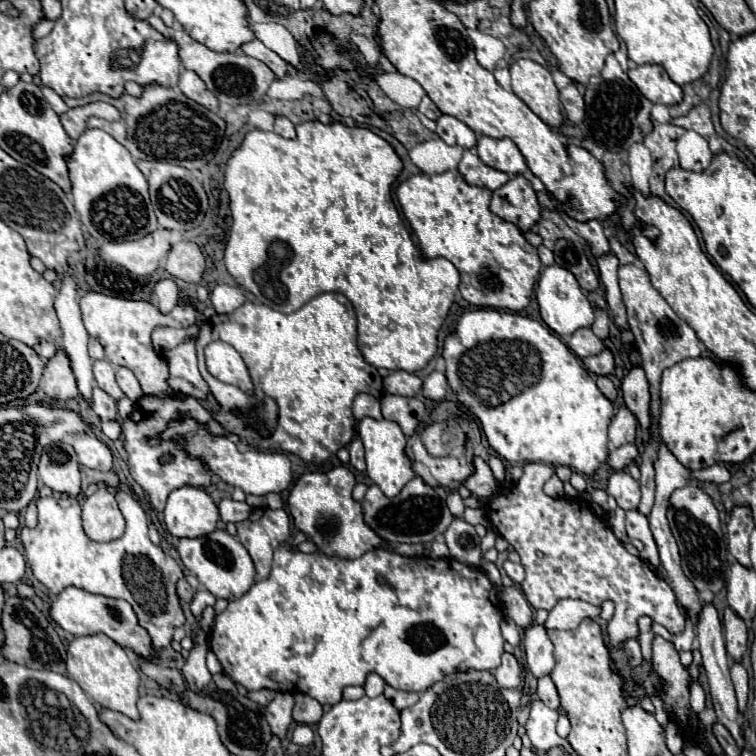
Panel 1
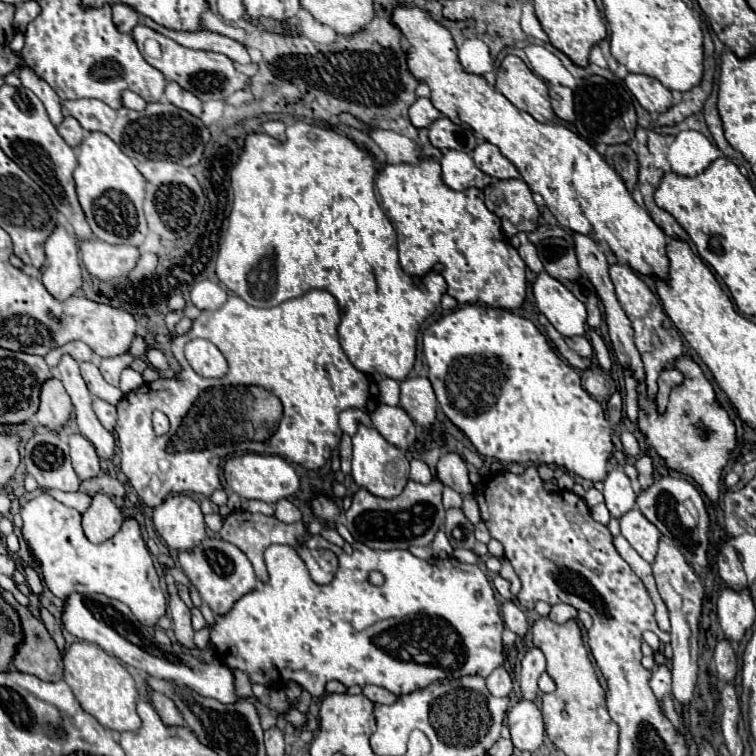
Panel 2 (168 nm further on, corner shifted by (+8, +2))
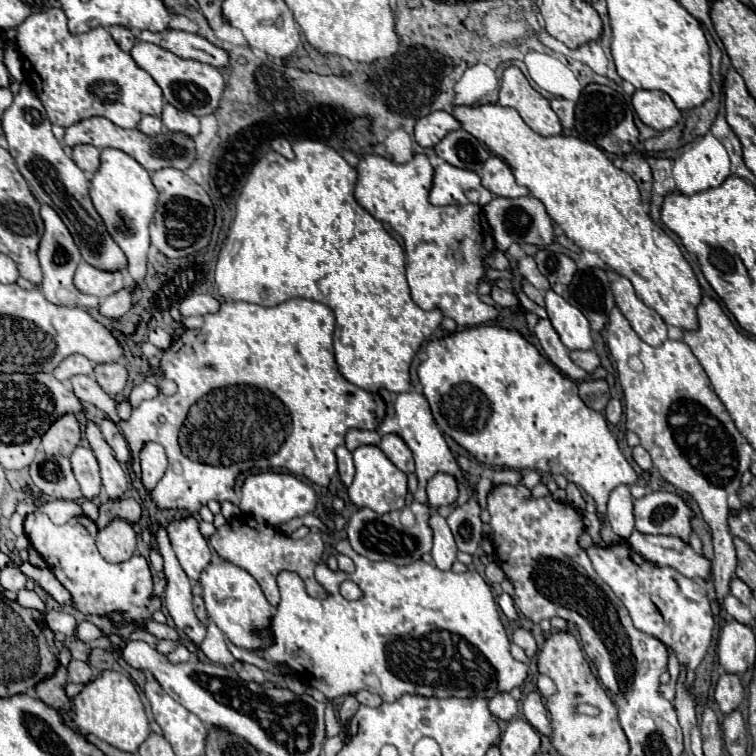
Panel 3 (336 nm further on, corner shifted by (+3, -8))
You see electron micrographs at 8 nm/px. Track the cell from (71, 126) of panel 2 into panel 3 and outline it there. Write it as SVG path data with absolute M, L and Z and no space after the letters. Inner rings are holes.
M78 145L72 149L72 159L86 175L94 175L100 165L100 151L92 145Z

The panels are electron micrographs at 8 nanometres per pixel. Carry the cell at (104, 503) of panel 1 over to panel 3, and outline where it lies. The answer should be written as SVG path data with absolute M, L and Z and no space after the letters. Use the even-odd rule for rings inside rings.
M114 519L108 527L100 529L96 543L108 563L128 561L136 553L136 533L124 519Z

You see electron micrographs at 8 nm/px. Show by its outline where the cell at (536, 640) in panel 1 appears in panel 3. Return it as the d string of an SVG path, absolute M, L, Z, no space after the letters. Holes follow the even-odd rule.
M536 691L528 693L528 697L524 699L524 717L540 735L546 735L546 737L552 735L552 725L550 725L548 711L542 703L540 693L536 693Z

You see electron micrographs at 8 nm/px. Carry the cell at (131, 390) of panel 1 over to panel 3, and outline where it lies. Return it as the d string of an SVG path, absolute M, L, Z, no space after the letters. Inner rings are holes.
M104 363L104 365L94 365L94 375L98 385L108 393L108 395L118 395L122 393L126 385L126 367L124 363Z

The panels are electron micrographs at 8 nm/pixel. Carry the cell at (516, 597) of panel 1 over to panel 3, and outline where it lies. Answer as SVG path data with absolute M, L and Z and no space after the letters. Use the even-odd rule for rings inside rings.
M518 627L518 629L514 629L514 639L512 639L530 659L536 655L536 651L538 651L538 647L536 647L536 641L534 641L534 637L526 631L526 629L522 629L522 627Z

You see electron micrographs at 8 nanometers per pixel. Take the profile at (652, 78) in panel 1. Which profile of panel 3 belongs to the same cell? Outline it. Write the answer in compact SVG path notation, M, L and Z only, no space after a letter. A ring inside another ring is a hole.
M636 91L632 95L632 105L640 117L636 117L634 121L640 131L640 143L644 143L648 137L654 137L656 131L666 131L668 127L674 127L682 117L674 101L662 91ZM650 127L656 131L652 131Z

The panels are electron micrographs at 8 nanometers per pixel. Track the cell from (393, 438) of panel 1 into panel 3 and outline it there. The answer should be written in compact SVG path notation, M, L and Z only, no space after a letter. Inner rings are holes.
M374 445L358 447L354 453L354 467L356 475L352 485L348 487L348 497L356 507L370 507L378 515L384 515L388 511L396 511L404 507L406 497L406 475Z

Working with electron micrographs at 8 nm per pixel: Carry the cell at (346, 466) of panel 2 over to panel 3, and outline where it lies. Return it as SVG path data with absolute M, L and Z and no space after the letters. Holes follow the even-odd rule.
M342 445L338 447L336 451L336 463L338 463L338 473L340 473L340 479L342 483L348 487L354 479L354 461L352 461L352 453Z

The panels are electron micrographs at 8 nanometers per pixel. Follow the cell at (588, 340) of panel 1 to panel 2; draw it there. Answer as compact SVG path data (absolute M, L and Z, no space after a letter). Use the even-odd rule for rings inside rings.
M565 337L565 341L567 341L567 345L573 349L573 351L577 351L581 357L591 357L593 355L593 347L591 347L591 343L589 343L589 339L587 337Z

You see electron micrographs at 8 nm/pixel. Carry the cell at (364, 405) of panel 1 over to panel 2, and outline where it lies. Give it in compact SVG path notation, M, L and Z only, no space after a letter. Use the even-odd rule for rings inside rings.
M345 409L345 411L339 415L339 427L343 429L343 433L347 433L347 435L351 435L351 437L357 433L357 425L359 425L359 423L363 423L363 425L367 425L367 427L373 425L369 413L365 413L365 411L361 411L361 409Z

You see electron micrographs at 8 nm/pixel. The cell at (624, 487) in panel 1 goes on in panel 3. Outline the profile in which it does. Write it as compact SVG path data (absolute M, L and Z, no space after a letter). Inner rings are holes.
M618 485L608 499L608 521L616 535L628 539L634 531L634 513L632 513L632 495L626 485Z

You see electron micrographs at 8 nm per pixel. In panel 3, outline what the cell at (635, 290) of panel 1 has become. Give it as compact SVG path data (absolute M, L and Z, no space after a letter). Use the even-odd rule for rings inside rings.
M626 277L612 281L612 293L618 309L642 341L646 341L648 345L662 345L668 339L666 323L662 321L662 317L636 297L634 287Z

